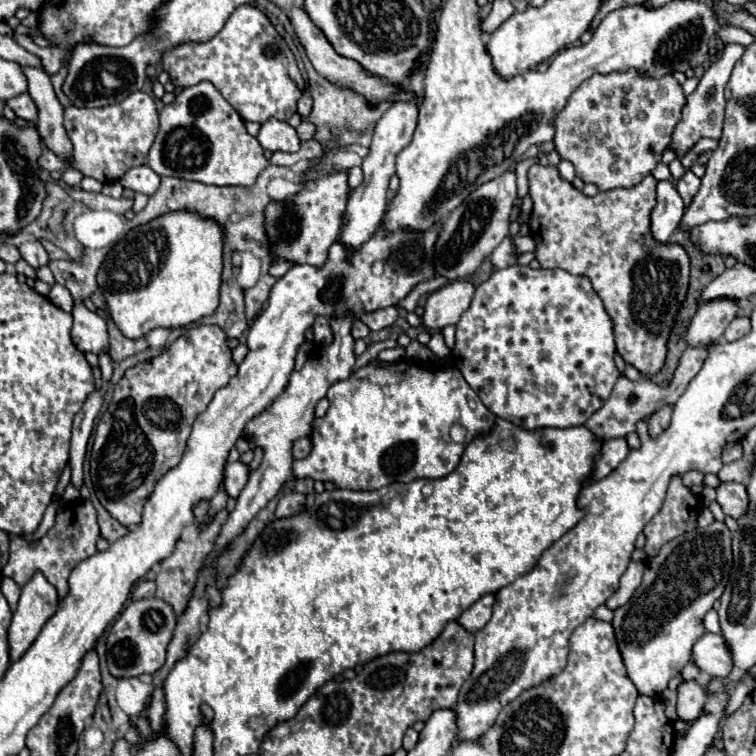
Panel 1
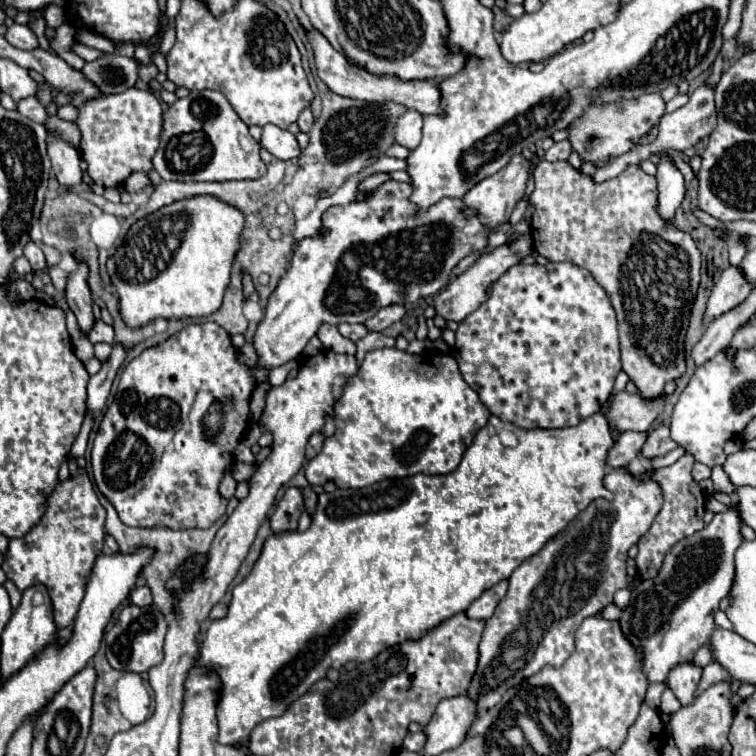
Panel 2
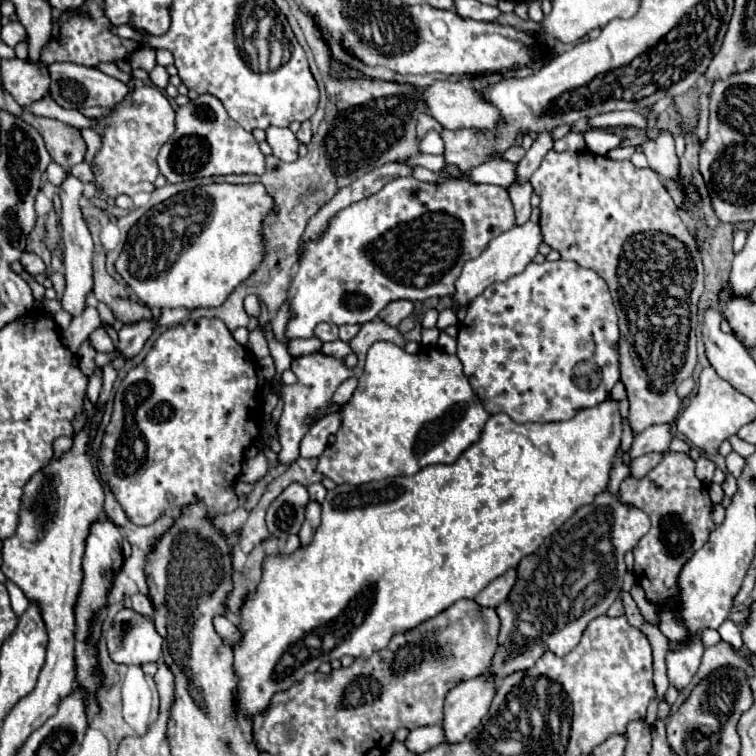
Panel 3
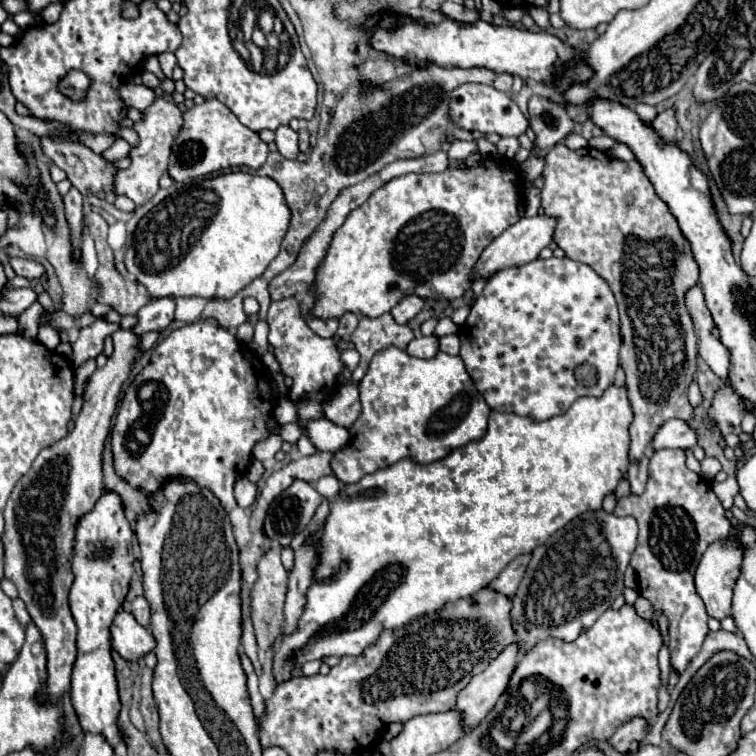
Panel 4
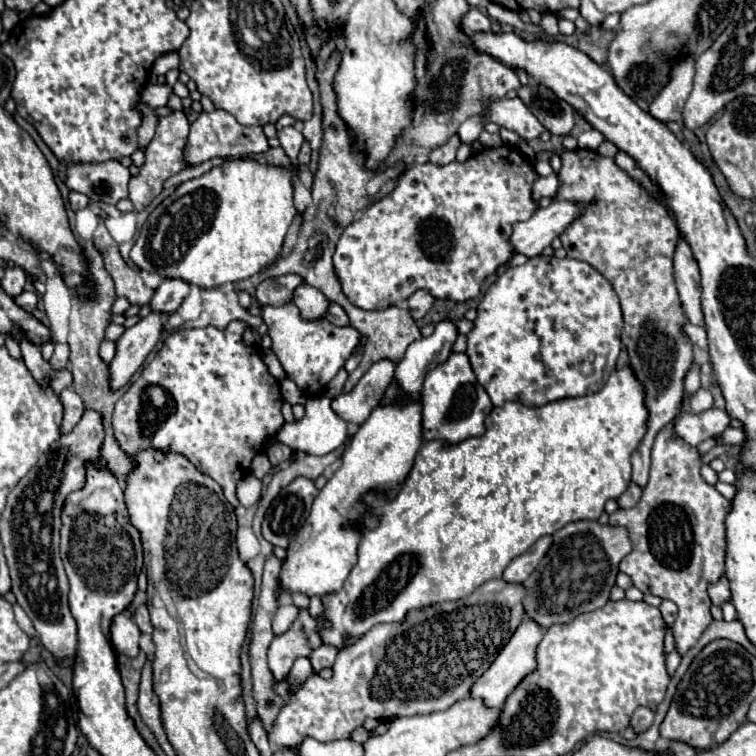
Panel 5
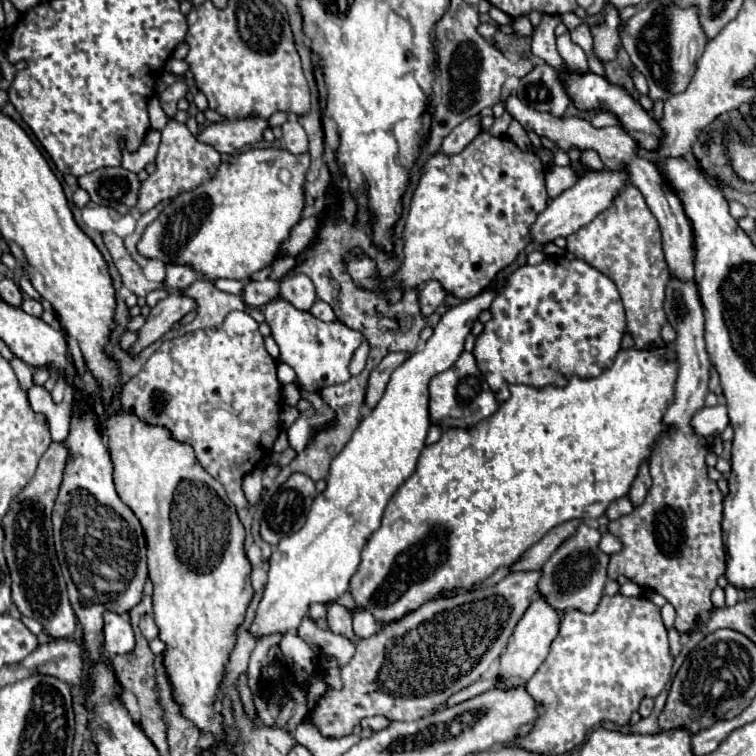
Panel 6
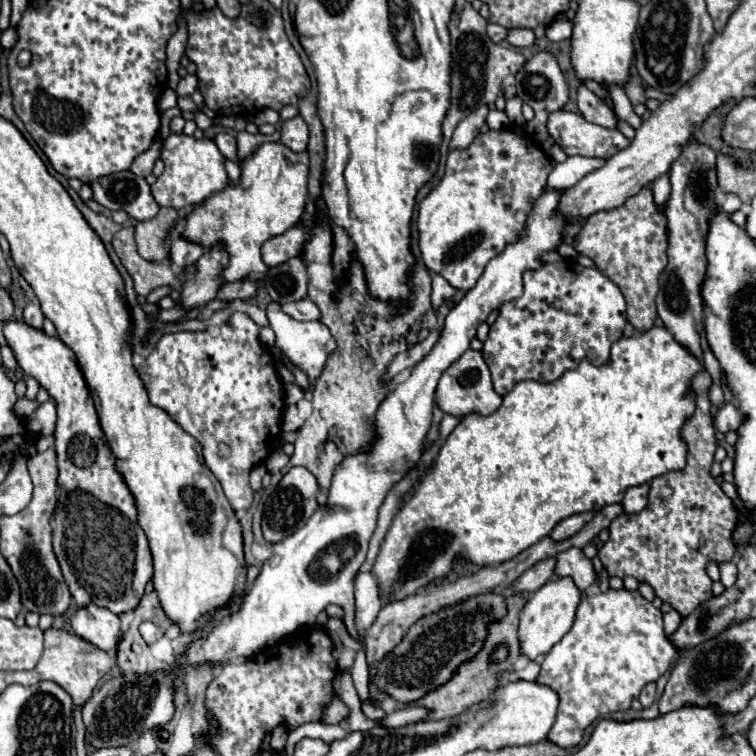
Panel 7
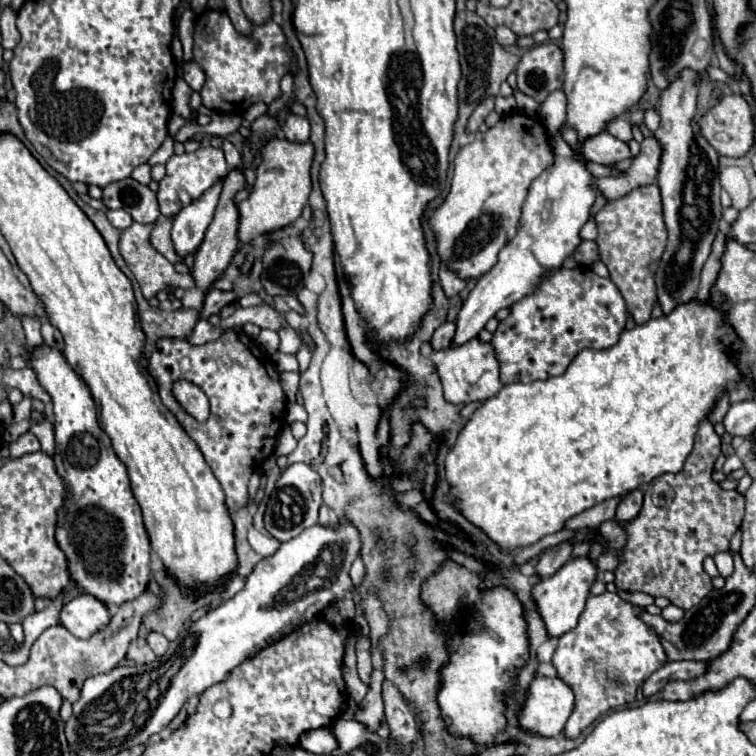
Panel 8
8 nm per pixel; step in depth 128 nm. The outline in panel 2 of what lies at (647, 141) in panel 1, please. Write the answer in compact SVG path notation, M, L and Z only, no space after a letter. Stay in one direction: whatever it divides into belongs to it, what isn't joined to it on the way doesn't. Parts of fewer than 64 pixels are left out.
M656 92L638 96L636 100L616 100L616 104L590 104L580 120L572 120L572 124L568 124L568 142L582 162L592 162L596 168L602 168L610 164L610 158L618 158L636 148L640 140L646 138L662 120L664 112L666 102L662 94Z

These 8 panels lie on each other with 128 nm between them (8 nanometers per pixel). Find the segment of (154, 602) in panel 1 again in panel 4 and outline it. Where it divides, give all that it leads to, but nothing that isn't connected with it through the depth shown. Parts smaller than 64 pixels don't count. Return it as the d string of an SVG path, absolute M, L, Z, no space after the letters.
M120 610L110 626L112 634L112 648L124 658L136 662L138 658L146 656L150 650L156 648L156 640L152 632L136 622L130 612Z

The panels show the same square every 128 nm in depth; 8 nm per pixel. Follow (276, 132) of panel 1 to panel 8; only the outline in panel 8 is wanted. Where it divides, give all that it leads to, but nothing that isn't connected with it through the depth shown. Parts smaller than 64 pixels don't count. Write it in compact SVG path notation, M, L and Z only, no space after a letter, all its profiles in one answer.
M288 114L284 124L282 124L282 132L284 132L284 138L288 142L308 142L308 138L310 138L310 124L302 116Z

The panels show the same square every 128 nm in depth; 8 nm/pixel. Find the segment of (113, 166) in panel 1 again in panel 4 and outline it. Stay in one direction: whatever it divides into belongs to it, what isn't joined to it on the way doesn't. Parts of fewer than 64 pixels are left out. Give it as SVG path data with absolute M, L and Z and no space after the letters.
M158 96L146 110L142 110L142 120L134 122L134 126L132 126L134 132L138 134L140 142L138 142L138 146L130 148L130 152L128 152L130 166L126 170L116 172L112 192L128 196L138 206L148 202L158 192L158 180L166 172L170 146L172 146L174 136L180 132L180 126L182 126L182 112L170 98Z

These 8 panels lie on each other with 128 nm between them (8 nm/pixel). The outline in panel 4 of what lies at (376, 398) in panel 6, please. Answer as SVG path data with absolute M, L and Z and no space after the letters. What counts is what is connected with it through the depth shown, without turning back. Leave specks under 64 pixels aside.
M342 384L338 386L338 390L324 400L324 416L342 426L348 428L354 424L354 420L360 416L360 394L358 394L358 386L356 384Z

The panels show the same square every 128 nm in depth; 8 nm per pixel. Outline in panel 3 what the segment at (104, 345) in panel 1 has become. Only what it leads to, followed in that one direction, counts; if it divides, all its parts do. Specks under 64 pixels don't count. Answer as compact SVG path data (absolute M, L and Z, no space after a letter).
M66 172L64 182L58 186L58 194L62 200L62 242L64 242L64 268L66 268L66 292L62 296L62 306L66 312L70 312L72 316L80 316L86 308L86 296L88 292L92 292L92 236L86 228L86 222L82 218L78 200L82 196L82 188L84 182L78 180L76 176L72 176L70 172Z

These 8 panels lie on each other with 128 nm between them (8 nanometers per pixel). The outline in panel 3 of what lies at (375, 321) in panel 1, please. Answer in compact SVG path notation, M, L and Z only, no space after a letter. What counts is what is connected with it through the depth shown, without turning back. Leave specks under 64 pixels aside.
M398 300L388 304L388 308L384 308L384 312L380 312L380 320L384 320L388 326L398 326L406 316L410 316L410 312L414 310L414 304L408 300Z

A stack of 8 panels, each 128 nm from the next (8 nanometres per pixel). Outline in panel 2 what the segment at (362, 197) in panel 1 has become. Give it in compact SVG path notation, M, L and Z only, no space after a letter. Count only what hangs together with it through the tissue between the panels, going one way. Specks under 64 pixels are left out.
M406 110L398 116L396 120L396 128L392 130L396 144L412 150L416 148L416 144L420 144L420 136L422 136L422 114L418 114L416 110Z

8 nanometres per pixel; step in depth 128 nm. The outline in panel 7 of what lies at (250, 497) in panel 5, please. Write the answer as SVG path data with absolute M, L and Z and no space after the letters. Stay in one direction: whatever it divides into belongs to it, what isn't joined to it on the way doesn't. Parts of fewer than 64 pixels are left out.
M258 464L256 468L252 468L252 472L250 472L250 486L252 486L252 490L260 490L264 474L266 474L266 466L264 464Z

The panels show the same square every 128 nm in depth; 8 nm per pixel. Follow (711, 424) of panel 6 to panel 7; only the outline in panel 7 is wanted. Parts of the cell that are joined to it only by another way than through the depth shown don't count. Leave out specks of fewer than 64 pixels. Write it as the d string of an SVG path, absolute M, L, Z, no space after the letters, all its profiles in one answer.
M724 404L712 418L714 428L718 428L724 434L730 430L736 430L740 426L740 422L742 422L742 414L734 404Z

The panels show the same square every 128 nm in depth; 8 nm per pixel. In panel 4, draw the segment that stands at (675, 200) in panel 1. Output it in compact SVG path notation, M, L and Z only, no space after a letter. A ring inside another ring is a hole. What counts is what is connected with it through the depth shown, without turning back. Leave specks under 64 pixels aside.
M666 110L666 112L660 112L654 122L652 122L652 128L656 130L656 134L666 142L666 144L674 144L676 142L676 118L674 118L674 112L672 110ZM606 135L598 136L588 140L588 145L591 148L596 148L602 151L607 151L614 147L618 142Z

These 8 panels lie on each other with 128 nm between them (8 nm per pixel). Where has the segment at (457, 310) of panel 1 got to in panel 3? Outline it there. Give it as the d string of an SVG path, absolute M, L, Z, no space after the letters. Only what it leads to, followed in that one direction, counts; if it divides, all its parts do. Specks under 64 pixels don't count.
M526 222L524 226L514 226L506 232L502 232L500 236L496 236L488 248L474 260L468 260L464 264L464 270L460 274L460 278L456 280L456 292L452 294L454 300L454 310L458 310L460 306L470 304L476 296L480 296L488 284L496 284L496 282L504 282L508 280L508 276L520 274L538 254L538 246L542 242L542 234L540 234L540 226L534 222Z

